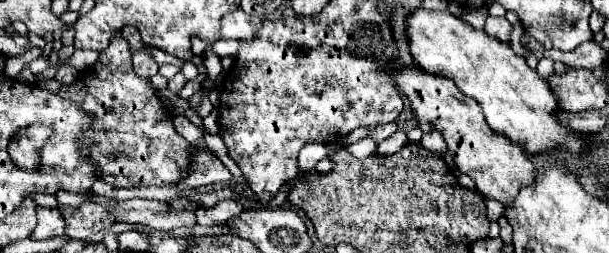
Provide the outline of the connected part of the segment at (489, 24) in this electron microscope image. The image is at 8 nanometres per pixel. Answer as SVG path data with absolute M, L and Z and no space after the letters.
M487 16L485 20L485 28L483 28L489 36L501 40L501 42L509 42L509 32L511 32L511 24L507 18L493 18Z

